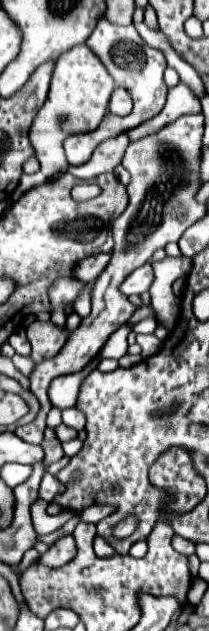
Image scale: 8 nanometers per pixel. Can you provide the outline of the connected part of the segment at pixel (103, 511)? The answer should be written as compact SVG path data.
M90 506L90 508L84 508L80 510L80 522L90 522L90 524L96 524L100 522L102 518L106 518L106 514L110 514L112 508L106 508L106 506Z

